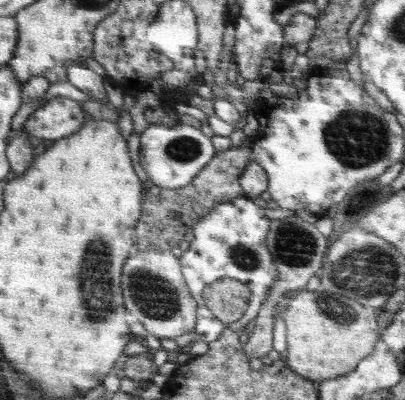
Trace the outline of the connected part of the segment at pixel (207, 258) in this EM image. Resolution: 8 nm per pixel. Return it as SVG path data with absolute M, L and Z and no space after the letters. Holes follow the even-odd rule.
M240 196L231 199L209 210L193 227L194 240L190 242L188 250L182 254L181 267L184 270L185 282L198 302L198 321L194 332L198 339L210 344L215 342L227 329L236 332L246 332L244 325L256 319L260 308L267 298L272 284L278 279L278 270L274 265L272 254L266 243L266 236L270 221L264 215L262 207L254 205L250 197ZM224 277L244 282L251 291L251 299L247 310L238 321L225 324L213 317L210 308L205 304L203 291L207 285Z

